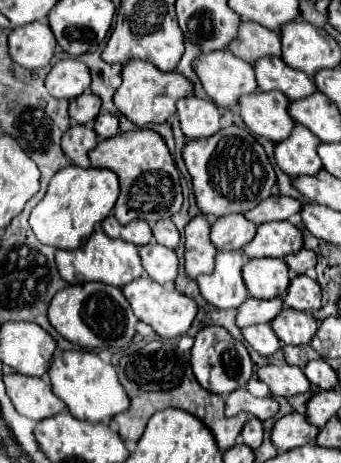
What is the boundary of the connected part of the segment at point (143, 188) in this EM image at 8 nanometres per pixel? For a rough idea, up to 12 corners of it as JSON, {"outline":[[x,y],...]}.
{"outline":[[140,128],[100,140],[94,168],[120,178],[118,222],[182,208],[168,146]]}

